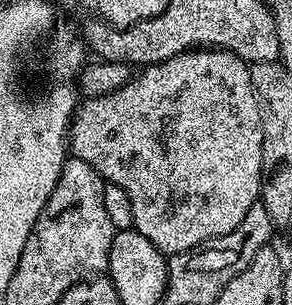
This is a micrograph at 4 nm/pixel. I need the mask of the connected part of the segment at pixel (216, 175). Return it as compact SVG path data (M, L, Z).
M191 49L173 59L165 59L159 65L140 68L117 91L86 98L76 108L69 130L69 153L71 157L89 163L89 167L103 176L104 182L121 187L121 191L129 195L133 203L133 227L165 255L186 255L209 239L229 235L229 231L249 215L249 207L260 200L259 189L263 185L263 128L251 82L251 65L224 49Z

